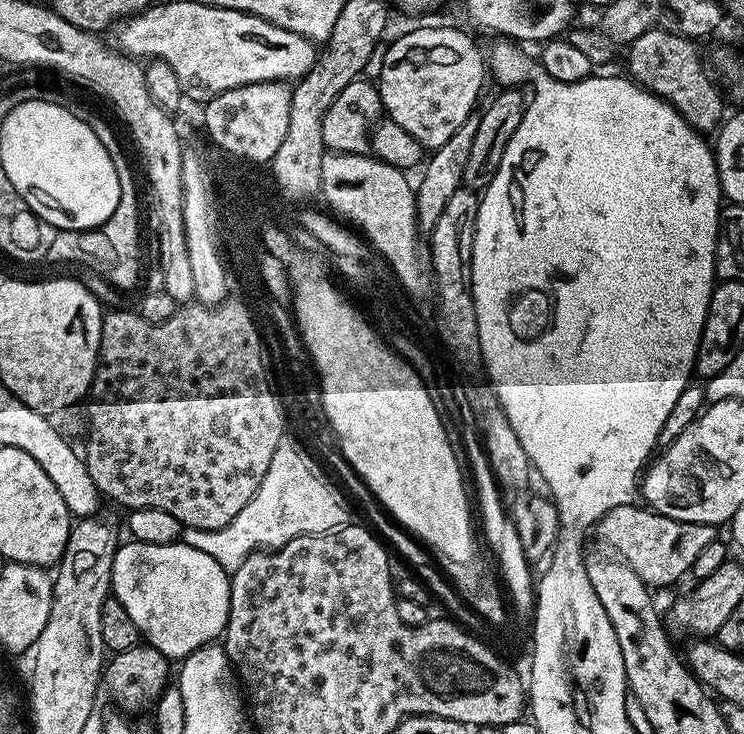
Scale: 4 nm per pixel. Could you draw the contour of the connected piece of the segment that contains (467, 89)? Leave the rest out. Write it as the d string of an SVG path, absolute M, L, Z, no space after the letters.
M416 28L398 37L389 46L380 64L378 87L387 119L402 126L402 130L406 130L406 134L413 136L426 150L434 150L442 146L442 142L447 142L454 130L458 130L466 118L474 115L481 103L480 91L484 88L484 76L486 80L486 56L467 36L469 33L464 32L456 28Z

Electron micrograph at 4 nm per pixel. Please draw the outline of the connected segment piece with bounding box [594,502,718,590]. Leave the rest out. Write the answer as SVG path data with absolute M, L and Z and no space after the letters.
M636 502L626 506L614 506L614 510L610 510L600 519L594 532L652 590L664 588L667 584L682 579L684 575L687 577L698 554L702 554L702 550L706 550L706 546L710 546L710 542L718 538L717 525L678 522Z

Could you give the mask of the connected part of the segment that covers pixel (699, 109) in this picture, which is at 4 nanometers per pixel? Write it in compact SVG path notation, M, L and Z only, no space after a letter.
M663 26L646 30L646 34L634 38L634 42L627 45L626 72L641 88L674 106L674 110L678 110L678 114L686 118L686 122L695 132L709 134L708 132L715 133L725 119L726 96L721 85L714 79L705 57L704 60L700 57L700 47L690 37L671 32Z

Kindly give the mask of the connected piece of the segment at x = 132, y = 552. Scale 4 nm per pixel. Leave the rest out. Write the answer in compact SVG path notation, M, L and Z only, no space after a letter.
M128 540L116 549L111 566L111 595L121 602L138 626L141 637L169 660L183 660L196 649L215 643L224 633L229 620L231 577L210 554L179 540L172 544Z

